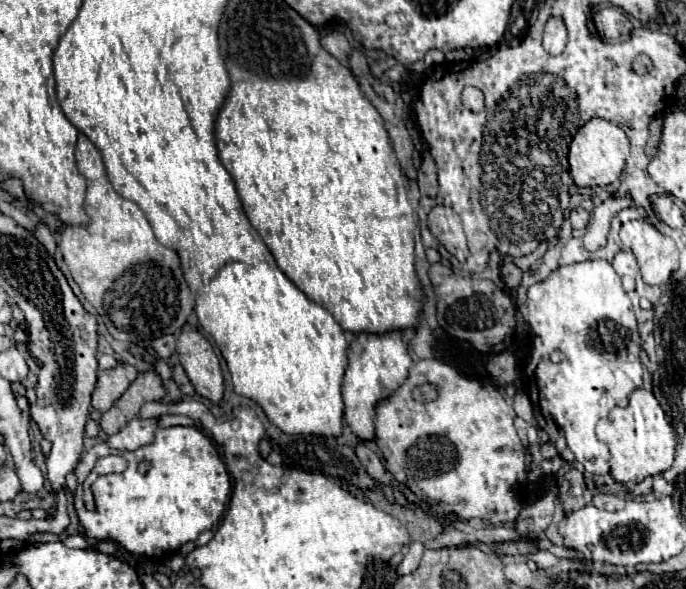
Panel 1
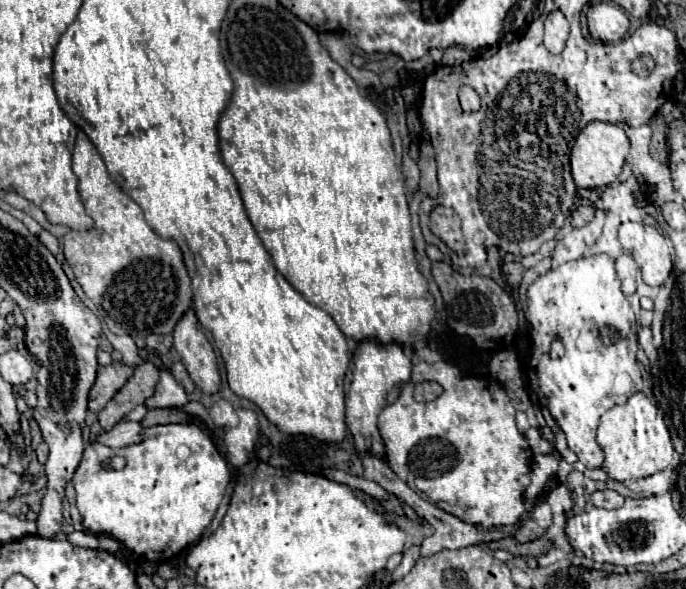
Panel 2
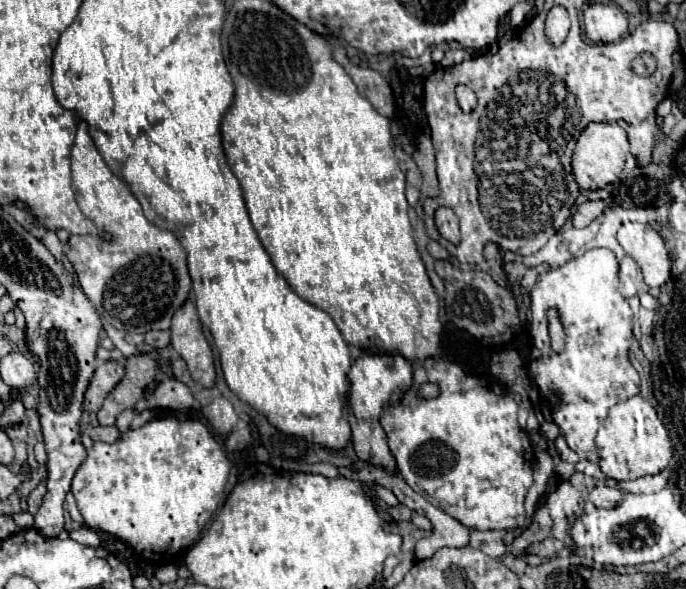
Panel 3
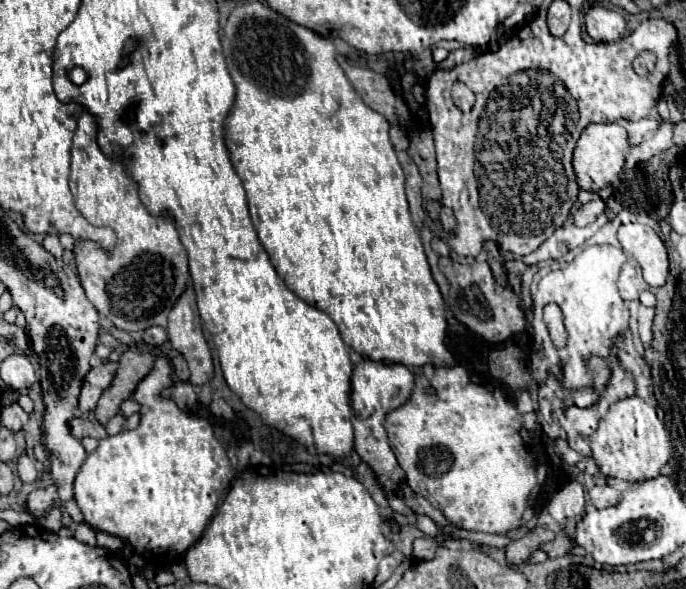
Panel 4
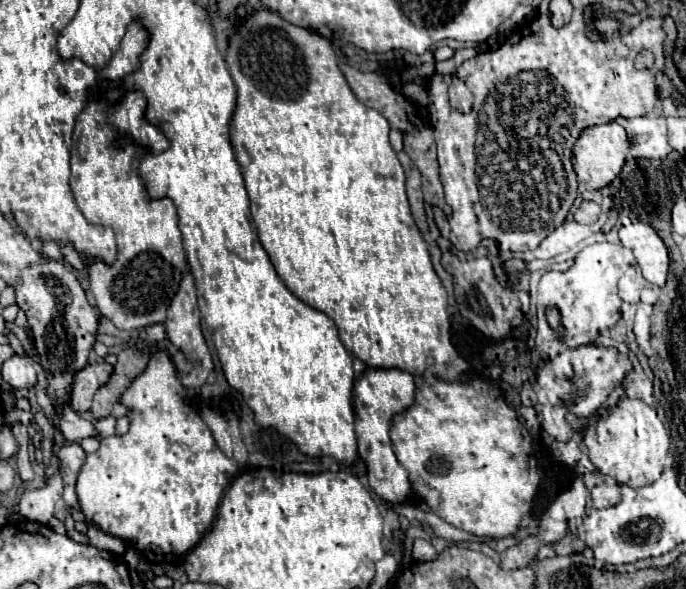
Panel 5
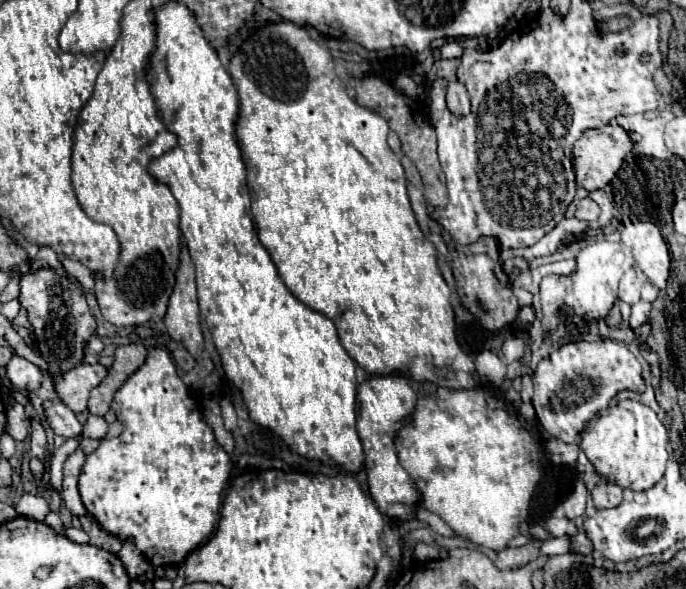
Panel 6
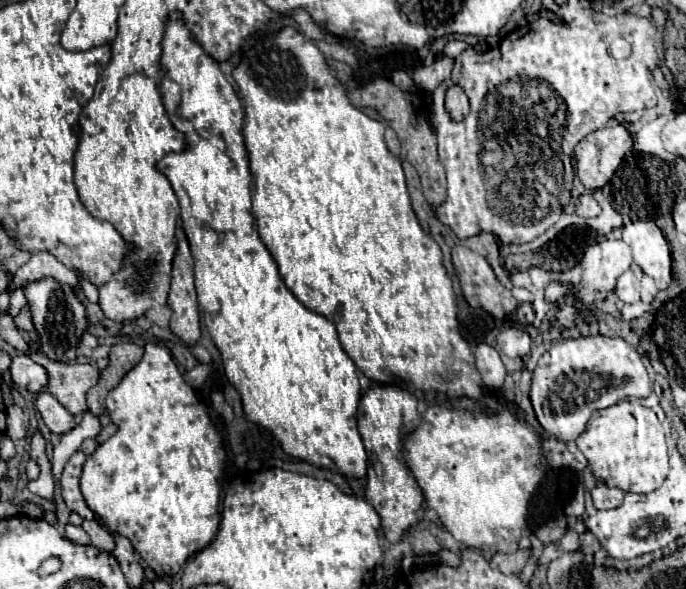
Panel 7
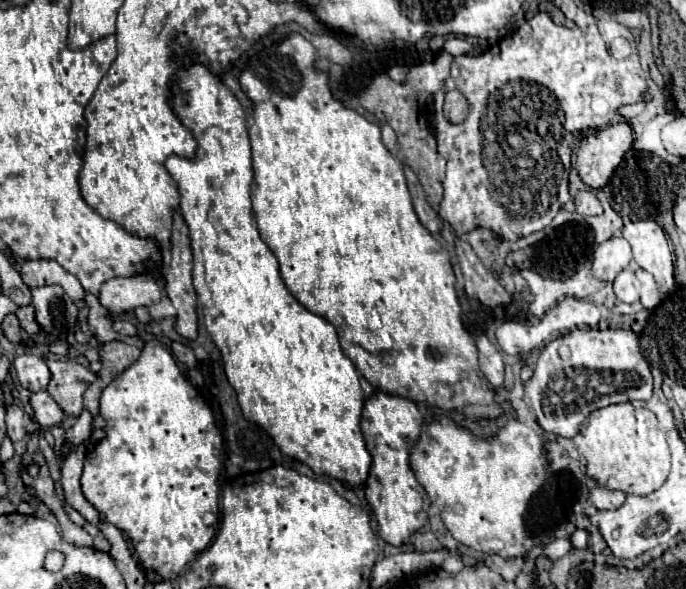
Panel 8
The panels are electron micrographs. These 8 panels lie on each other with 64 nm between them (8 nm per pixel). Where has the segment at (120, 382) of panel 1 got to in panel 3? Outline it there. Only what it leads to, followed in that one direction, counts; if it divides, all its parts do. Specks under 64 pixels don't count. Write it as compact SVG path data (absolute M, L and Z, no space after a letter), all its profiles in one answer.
M108 360L108 362L100 362L90 386L86 390L86 400L84 400L84 410L88 412L98 412L100 404L104 402L104 396L108 396L108 392L112 392L112 388L116 388L116 384L124 378L124 366L122 362L116 360Z

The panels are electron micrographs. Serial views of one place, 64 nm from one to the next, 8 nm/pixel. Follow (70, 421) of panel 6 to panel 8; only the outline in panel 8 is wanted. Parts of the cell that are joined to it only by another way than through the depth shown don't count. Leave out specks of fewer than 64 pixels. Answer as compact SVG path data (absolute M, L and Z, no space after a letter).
M40 390L40 392L32 394L30 404L34 408L34 416L36 416L38 424L44 426L44 428L58 426L66 418L64 412L60 412L60 406L52 400L52 396L46 390Z

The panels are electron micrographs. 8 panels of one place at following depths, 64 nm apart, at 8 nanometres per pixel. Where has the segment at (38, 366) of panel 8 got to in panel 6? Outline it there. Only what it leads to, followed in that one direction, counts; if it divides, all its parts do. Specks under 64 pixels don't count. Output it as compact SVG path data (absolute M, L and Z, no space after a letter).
M12 356L12 360L6 364L6 376L8 380L20 388L20 390L30 390L36 392L40 382L42 382L42 372L38 366L34 366L32 362L20 358L20 356Z

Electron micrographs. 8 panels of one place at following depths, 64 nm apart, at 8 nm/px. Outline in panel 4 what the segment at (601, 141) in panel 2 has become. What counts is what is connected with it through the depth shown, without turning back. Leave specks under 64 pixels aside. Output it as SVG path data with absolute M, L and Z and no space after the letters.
M610 122L610 124L588 124L584 128L584 132L580 134L580 138L578 138L578 144L574 148L574 160L572 160L578 186L582 190L598 192L598 190L606 188L610 182L614 182L620 176L620 172L622 172L628 148L630 148L628 146L628 134L616 122Z

